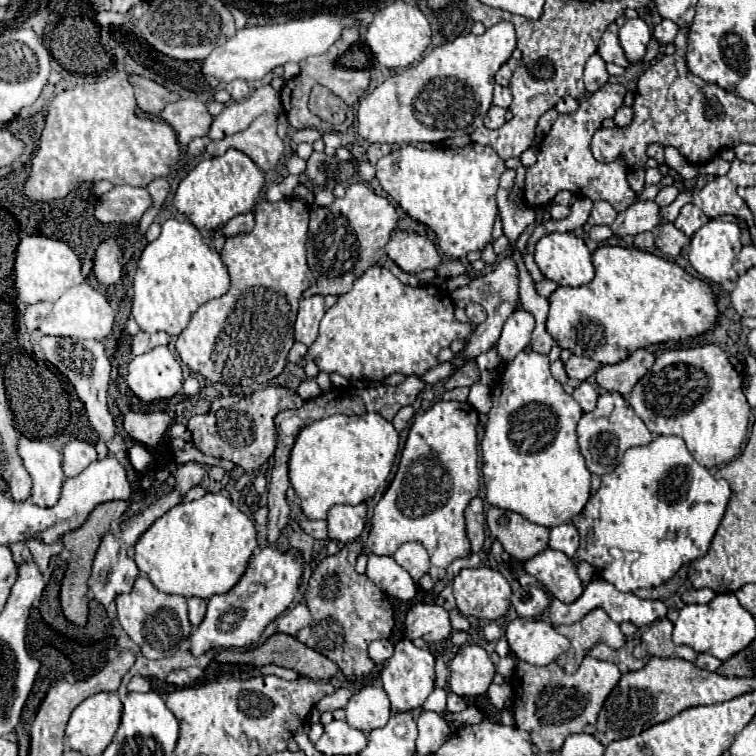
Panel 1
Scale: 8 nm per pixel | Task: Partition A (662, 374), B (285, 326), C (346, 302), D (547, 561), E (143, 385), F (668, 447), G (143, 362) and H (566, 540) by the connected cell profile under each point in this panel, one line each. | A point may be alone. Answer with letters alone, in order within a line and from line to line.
A
B
C
D
E G
F
H

